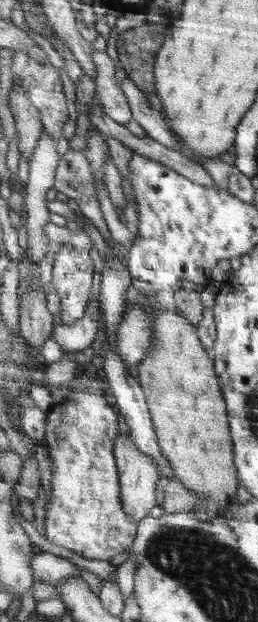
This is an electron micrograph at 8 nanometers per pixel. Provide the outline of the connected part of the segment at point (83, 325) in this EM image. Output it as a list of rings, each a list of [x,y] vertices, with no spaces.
[[[92,300],[88,315],[78,319],[75,324],[56,328],[56,338],[64,346],[64,353],[91,347],[98,332],[98,316],[101,316],[101,312],[98,312],[98,302]]]

